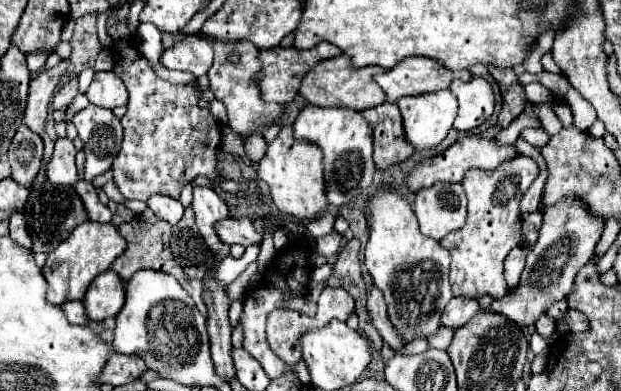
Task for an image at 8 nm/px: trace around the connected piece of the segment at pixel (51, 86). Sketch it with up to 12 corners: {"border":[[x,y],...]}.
{"border":[[67,60],[31,78],[23,124],[43,134]]}

